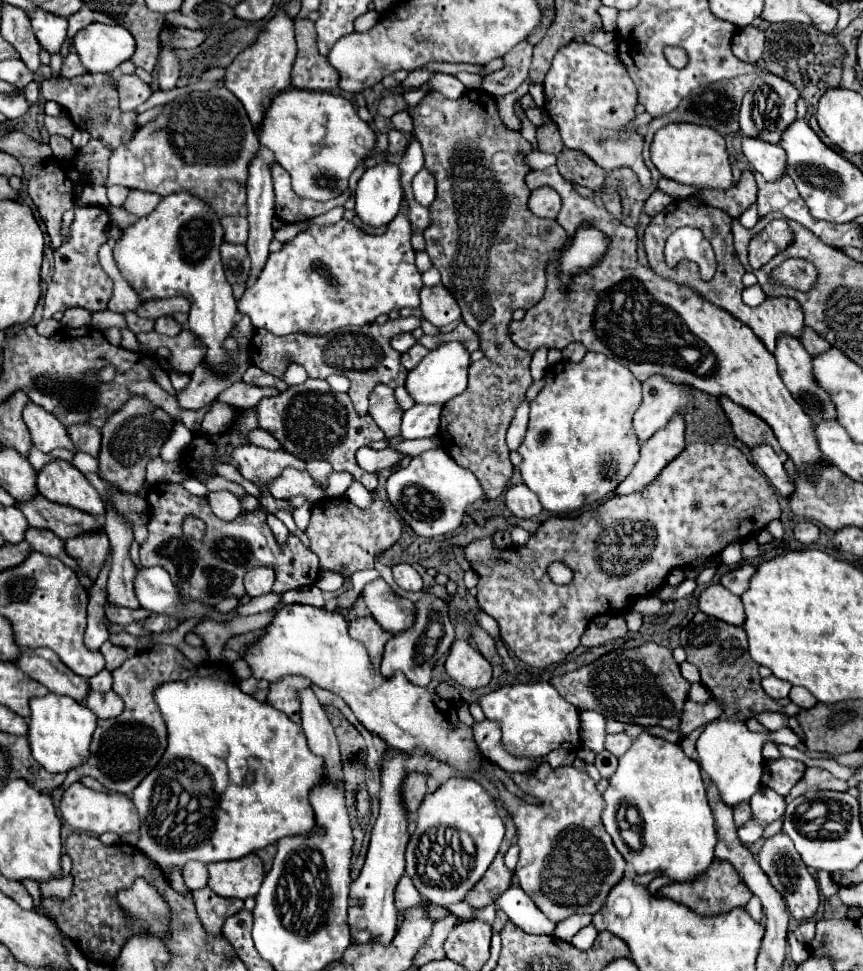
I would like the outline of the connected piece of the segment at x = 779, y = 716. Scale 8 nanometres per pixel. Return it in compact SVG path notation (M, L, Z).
M762 712L756 716L768 730L782 730L784 726L788 726L788 716L784 712Z

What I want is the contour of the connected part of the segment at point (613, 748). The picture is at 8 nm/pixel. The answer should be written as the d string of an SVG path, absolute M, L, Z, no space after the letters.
M620 732L620 734L610 734L608 738L606 738L606 750L610 750L614 756L624 756L624 752L630 748L630 744L632 744L632 738L630 736L626 736L624 732Z

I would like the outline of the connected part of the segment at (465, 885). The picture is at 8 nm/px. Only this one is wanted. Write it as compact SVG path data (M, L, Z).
M450 778L434 794L428 794L424 798L424 802L420 804L416 836L422 836L428 828L438 828L438 826L444 826L444 828L452 826L452 828L464 830L472 836L472 840L476 844L476 864L474 864L472 872L456 888L428 888L428 884L424 884L424 880L420 880L420 872L416 872L416 856L406 856L406 874L412 878L420 896L428 898L432 904L448 906L448 904L464 902L464 896L468 894L468 890L472 890L474 884L484 876L484 872L492 864L492 860L498 854L498 848L504 840L504 822L498 816L498 810L494 806L490 794L478 782L474 782L470 778Z

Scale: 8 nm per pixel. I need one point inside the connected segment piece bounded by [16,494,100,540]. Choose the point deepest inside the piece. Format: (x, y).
(63, 521)

